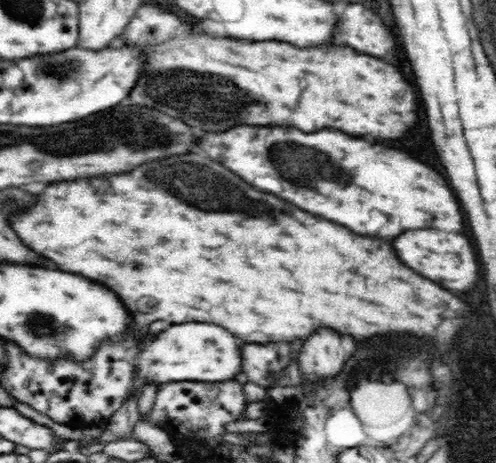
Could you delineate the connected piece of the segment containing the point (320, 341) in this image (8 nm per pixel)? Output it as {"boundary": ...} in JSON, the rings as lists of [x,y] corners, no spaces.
{"boundary":[[[318,328],[304,340],[299,366],[311,379],[326,379],[342,370],[354,348],[354,338],[340,336],[332,328]]]}

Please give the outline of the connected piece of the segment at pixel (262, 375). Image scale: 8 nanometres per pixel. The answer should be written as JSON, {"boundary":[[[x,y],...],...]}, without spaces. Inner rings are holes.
{"boundary":[[[288,342],[270,344],[242,344],[242,370],[249,381],[266,390],[276,388],[273,382],[279,379],[290,362]]]}

